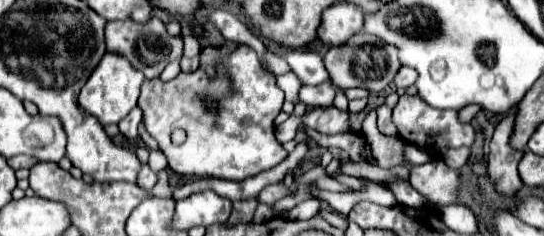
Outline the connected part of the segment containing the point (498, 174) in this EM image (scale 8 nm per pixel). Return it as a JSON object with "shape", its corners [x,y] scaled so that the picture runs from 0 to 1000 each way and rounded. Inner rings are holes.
{"shape":[[[941,462],[912,538],[912,564],[901,606],[897,657],[897,725],[912,801],[926,826],[941,826],[960,792],[960,758],[952,742],[952,691],[963,665],[963,640],[949,640],[938,614],[938,581],[945,555],[949,462]]]}

